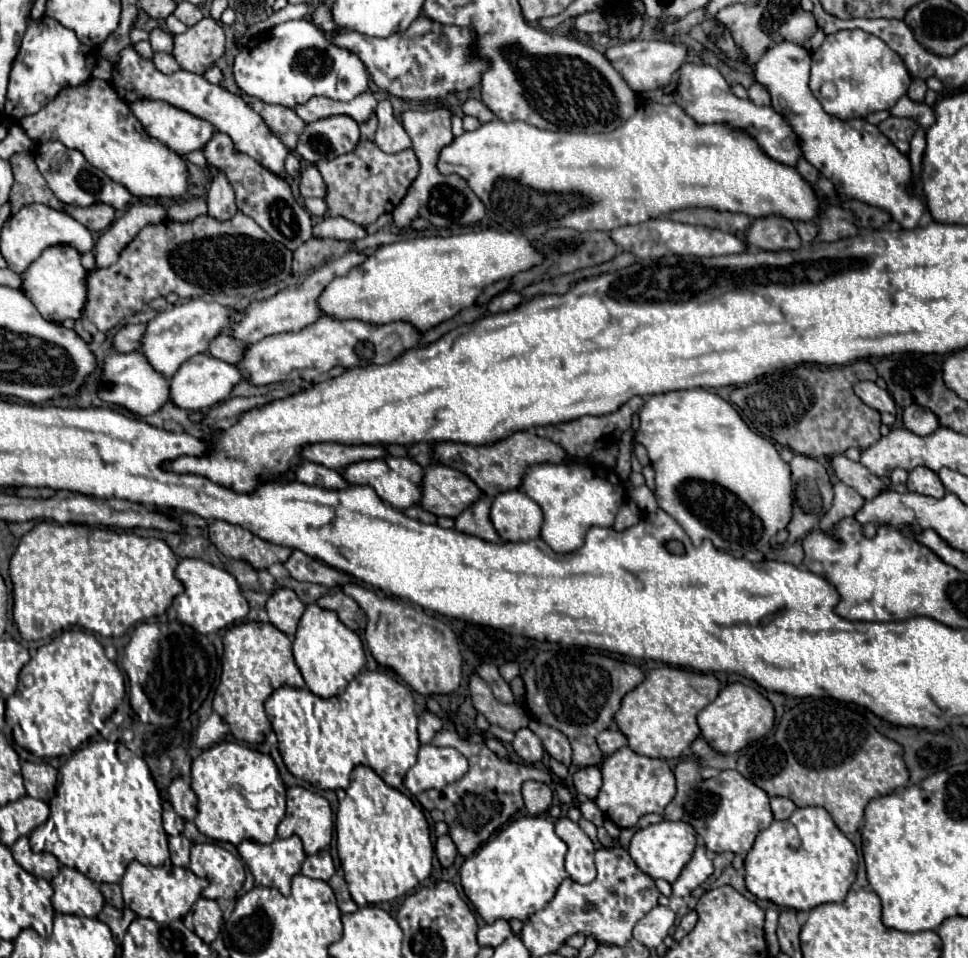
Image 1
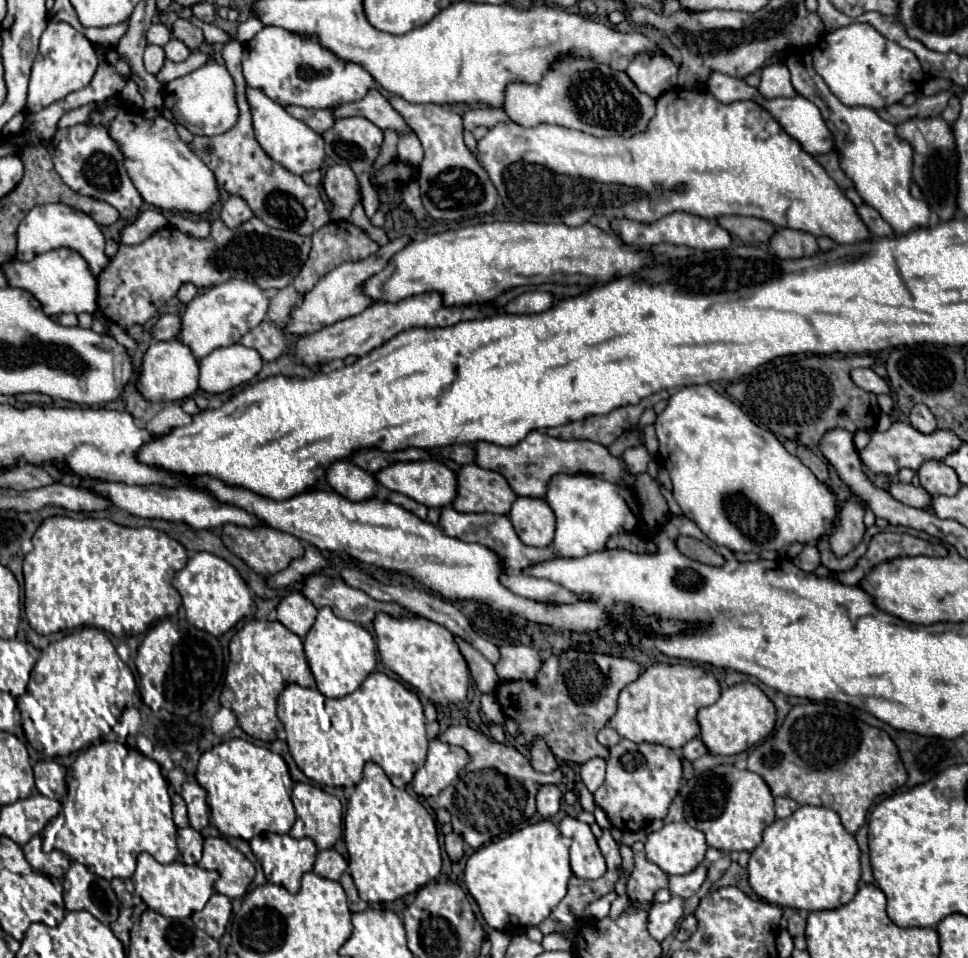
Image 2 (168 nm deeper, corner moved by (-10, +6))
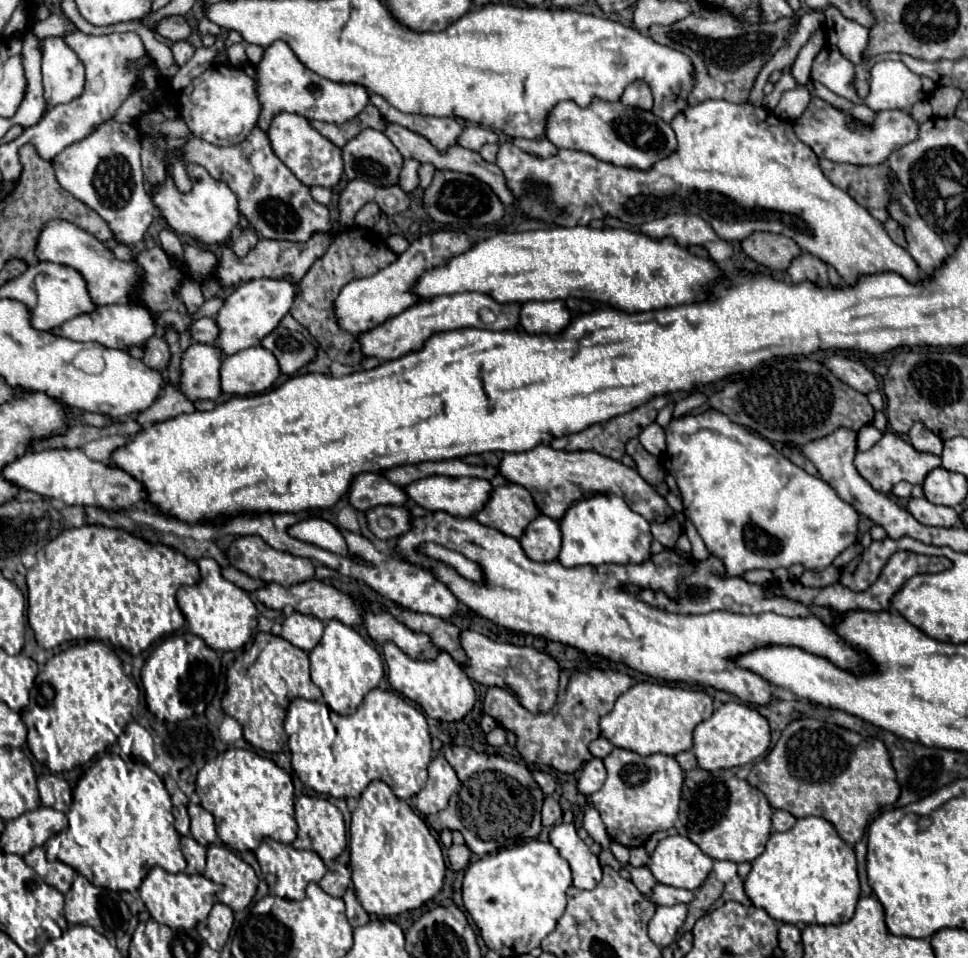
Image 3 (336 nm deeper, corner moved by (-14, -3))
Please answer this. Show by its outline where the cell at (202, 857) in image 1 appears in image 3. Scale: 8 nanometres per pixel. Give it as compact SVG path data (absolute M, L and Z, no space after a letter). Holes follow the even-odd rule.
M224 845L208 847L204 877L224 885L224 891L218 893L218 901L228 905L232 911L244 909L252 901L258 887L254 869Z

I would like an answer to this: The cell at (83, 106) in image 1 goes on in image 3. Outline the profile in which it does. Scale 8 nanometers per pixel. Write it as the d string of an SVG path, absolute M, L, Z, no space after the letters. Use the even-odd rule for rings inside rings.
M168 163L166 167L166 179L164 185L160 185L160 189L156 189L156 185L152 185L150 195L152 195L152 203L154 207L160 211L160 217L166 219L166 223L182 235L188 237L196 237L198 241L212 245L212 243L224 243L232 229L238 225L238 201L236 195L230 191L230 187L222 181L214 181L210 177L210 173L194 163L182 163L188 179L192 181L192 189L188 193L180 193L180 189L176 189L174 181L172 181L172 163Z

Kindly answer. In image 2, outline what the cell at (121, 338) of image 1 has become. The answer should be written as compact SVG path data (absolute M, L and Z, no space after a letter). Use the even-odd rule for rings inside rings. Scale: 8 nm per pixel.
M164 314L156 322L152 336L156 340L174 340L180 334L180 316L178 314Z

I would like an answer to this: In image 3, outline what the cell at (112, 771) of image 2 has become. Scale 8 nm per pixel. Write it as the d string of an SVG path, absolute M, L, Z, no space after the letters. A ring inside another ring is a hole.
M106 753L96 759L80 777L73 789L72 804L67 813L68 828L53 835L46 843L46 856L50 861L58 859L68 863L80 875L88 877L92 885L112 891L136 891L144 879L144 869L162 867L168 873L180 873L186 869L186 861L180 849L180 835L174 829L172 801L160 779L146 763L126 763L116 753Z

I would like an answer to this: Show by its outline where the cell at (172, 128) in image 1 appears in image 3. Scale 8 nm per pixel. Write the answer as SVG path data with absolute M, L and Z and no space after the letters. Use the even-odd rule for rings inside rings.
M216 63L196 77L180 93L180 117L188 125L190 133L212 145L236 145L242 143L258 121L260 105L256 97L256 85L252 79L254 67L228 67Z

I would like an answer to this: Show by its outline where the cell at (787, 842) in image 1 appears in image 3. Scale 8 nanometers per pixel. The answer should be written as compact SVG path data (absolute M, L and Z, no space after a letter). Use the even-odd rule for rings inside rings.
M802 817L792 829L770 835L766 851L752 861L744 891L756 907L764 909L776 921L792 925L844 923L854 915L860 897L854 849L840 841L830 821L822 817Z

